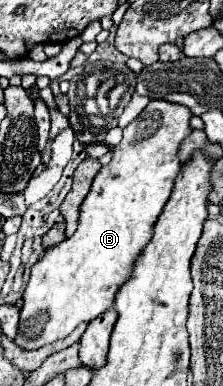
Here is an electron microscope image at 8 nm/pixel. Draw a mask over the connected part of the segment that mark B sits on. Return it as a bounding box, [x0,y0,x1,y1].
[16,100,192,350]

